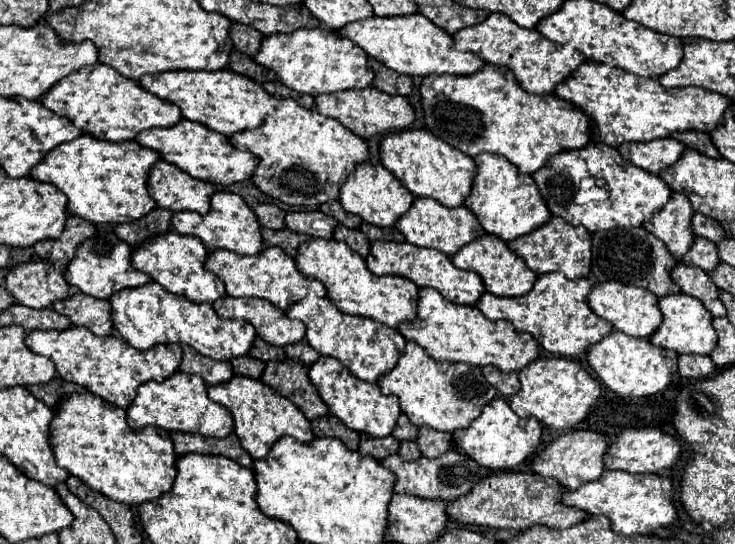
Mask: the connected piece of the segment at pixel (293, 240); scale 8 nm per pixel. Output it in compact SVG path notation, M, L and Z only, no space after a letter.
M262 228L262 244L264 246L278 246L282 248L288 256L294 256L298 250L298 244L306 240L304 234L296 234L288 228L282 230L270 230L270 228Z

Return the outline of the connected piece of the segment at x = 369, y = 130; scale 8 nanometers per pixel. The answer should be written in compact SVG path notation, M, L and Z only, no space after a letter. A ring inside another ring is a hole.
M372 86L362 90L342 90L334 94L320 94L314 98L314 106L316 106L316 112L320 112L322 116L340 120L344 128L348 128L360 138L370 138L376 134L392 132L392 130L404 130L414 122L414 110L408 104L408 98L388 96Z

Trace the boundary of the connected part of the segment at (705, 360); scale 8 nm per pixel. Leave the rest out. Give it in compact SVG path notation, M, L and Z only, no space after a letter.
M680 354L678 356L678 372L684 378L706 378L716 370L710 356L698 354Z

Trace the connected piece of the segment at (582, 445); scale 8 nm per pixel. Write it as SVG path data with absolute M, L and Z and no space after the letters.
M572 430L562 436L558 436L554 442L550 442L542 452L538 452L530 466L532 472L544 476L544 478L554 478L562 488L574 490L584 482L596 480L604 472L604 452L608 448L608 442L602 434L590 432L590 430Z

